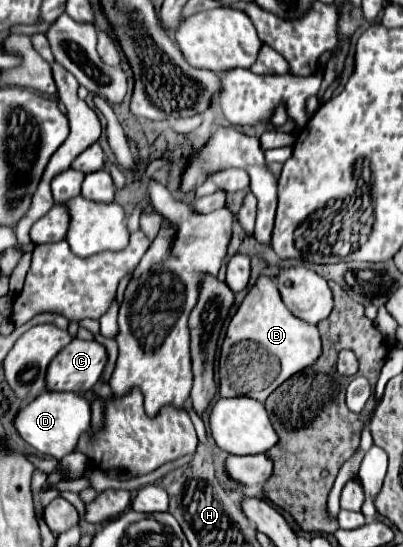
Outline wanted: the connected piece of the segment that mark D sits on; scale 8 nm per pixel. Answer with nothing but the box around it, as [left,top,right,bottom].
[16,391,92,459]

